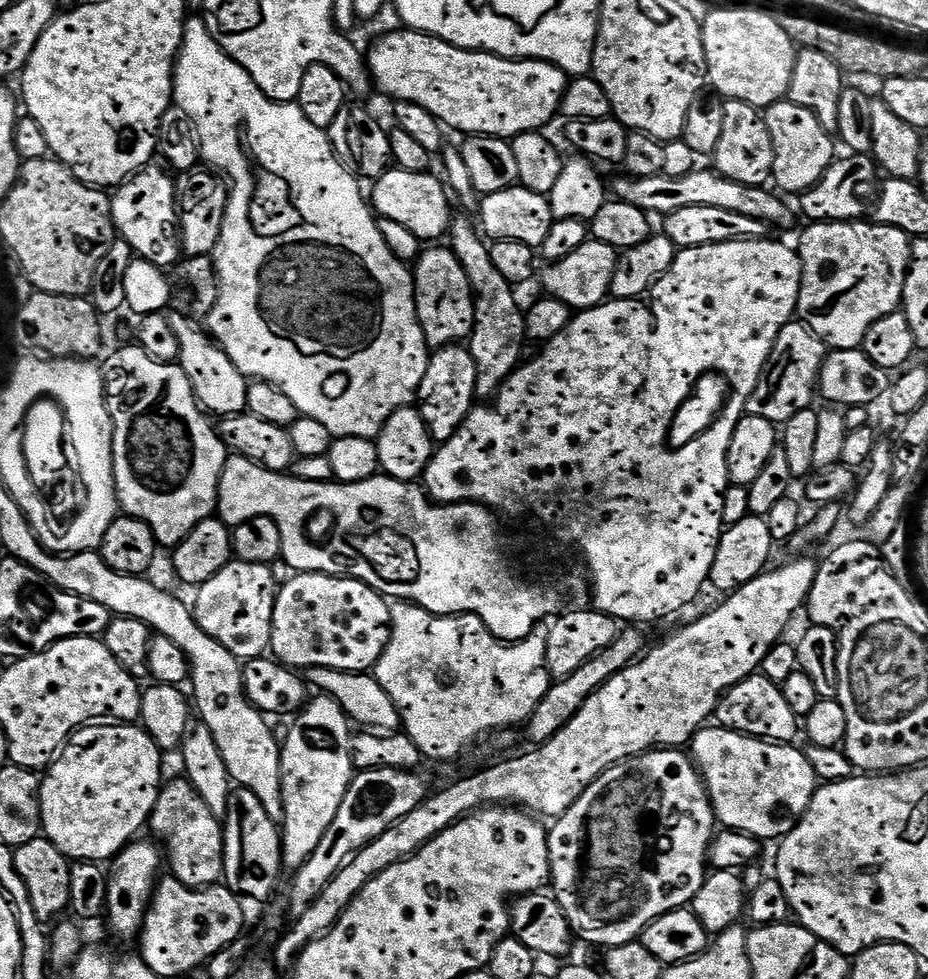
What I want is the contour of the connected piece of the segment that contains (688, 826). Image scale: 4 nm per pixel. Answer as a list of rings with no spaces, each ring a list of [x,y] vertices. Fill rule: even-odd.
[[[657,747],[650,752],[644,752],[640,756],[632,756],[628,760],[623,760],[607,768],[584,791],[582,798],[578,798],[578,802],[574,802],[574,806],[570,806],[570,810],[566,810],[566,814],[559,816],[553,824],[556,825],[551,825],[548,833],[548,853],[552,867],[551,891],[562,906],[573,933],[579,939],[581,936],[588,944],[601,944],[601,949],[604,950],[633,943],[637,938],[643,937],[646,926],[650,926],[650,922],[654,922],[662,914],[670,914],[674,910],[688,908],[691,905],[694,894],[698,894],[698,890],[702,890],[702,882],[710,864],[710,849],[714,833],[718,828],[716,811],[712,808],[712,799],[708,797],[708,787],[705,786],[700,769],[696,767],[691,755],[680,748]]]

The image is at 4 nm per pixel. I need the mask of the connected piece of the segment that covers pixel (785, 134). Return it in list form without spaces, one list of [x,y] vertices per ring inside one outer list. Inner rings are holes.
[[[787,98],[771,104],[769,108],[763,109],[763,113],[766,126],[770,126],[770,138],[774,138],[772,180],[775,187],[784,194],[808,192],[823,178],[833,160],[837,159],[838,144],[833,133],[824,129],[822,122],[818,122],[818,118],[814,118],[806,106],[798,106]]]

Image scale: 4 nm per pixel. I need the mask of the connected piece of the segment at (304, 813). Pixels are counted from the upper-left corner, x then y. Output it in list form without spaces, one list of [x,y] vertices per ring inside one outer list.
[[[317,695],[305,703],[302,711],[291,721],[292,729],[288,737],[283,737],[280,750],[280,777],[282,778],[282,806],[284,818],[280,833],[280,849],[285,869],[301,868],[314,854],[318,842],[322,842],[322,834],[330,830],[330,822],[338,815],[338,806],[342,806],[342,798],[346,798],[346,790],[354,775],[354,728],[342,706],[332,696]]]

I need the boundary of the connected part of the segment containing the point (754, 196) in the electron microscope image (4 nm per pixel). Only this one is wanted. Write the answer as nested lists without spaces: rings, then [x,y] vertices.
[[[697,170],[682,178],[670,178],[661,174],[650,178],[623,179],[616,184],[615,199],[630,202],[630,206],[638,206],[649,214],[667,214],[674,210],[682,210],[682,206],[718,206],[722,210],[746,214],[746,218],[754,218],[773,229],[788,228],[792,224],[792,208],[784,201],[787,199],[783,195],[777,194],[768,186],[751,188],[742,182],[730,182],[730,178],[720,175],[715,170]]]

